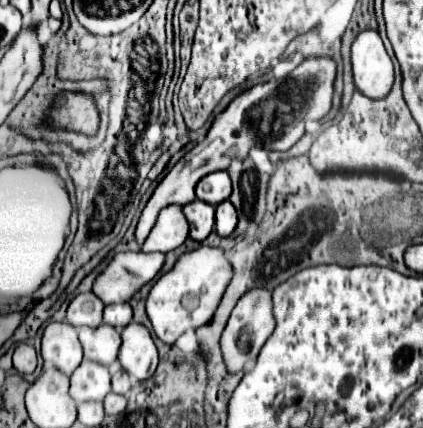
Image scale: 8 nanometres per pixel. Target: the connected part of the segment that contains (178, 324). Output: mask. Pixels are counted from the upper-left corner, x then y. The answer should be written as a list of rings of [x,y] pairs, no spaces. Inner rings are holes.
[[[202,246],[182,254],[176,266],[158,278],[146,298],[146,314],[158,338],[164,344],[174,344],[176,338],[186,330],[204,326],[220,304],[220,298],[228,286],[228,278],[232,278],[232,266],[228,266],[228,258],[222,250]]]

